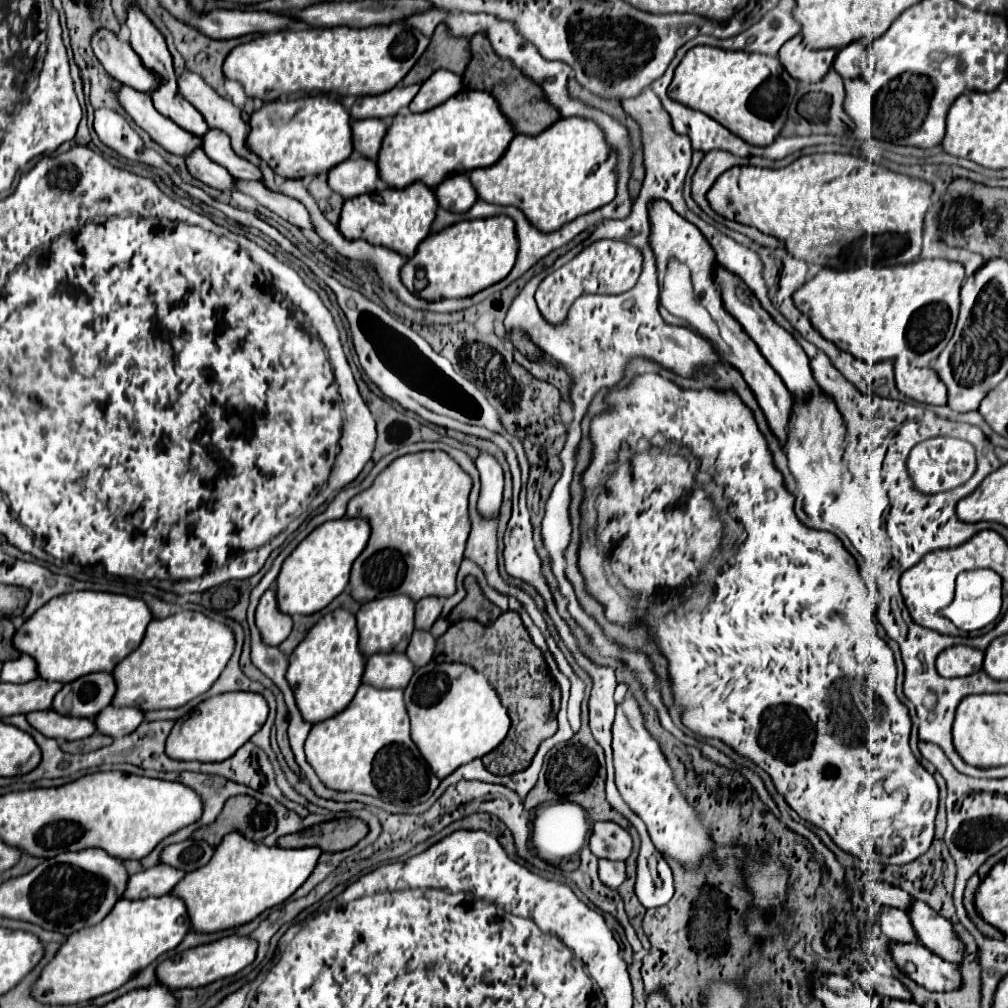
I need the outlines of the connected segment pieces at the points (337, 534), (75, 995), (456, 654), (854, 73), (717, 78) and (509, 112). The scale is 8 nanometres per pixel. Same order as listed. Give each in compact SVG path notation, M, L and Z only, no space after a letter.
M364 519L326 521L316 527L284 561L276 577L276 603L286 615L312 615L324 609L348 585L352 561L362 553L370 537L370 525Z
M162 895L138 901L120 899L100 925L68 935L54 959L32 983L32 997L46 1005L74 1005L110 993L122 987L156 957L174 949L188 931L190 921L186 907L178 897Z
M506 611L490 627L484 627L478 621L458 621L436 639L436 647L444 655L444 661L466 663L482 673L494 685L500 703L508 709L512 719L506 739L494 751L482 757L484 767L496 775L512 775L526 769L540 741L556 733L556 717L552 715L552 701L546 697L550 691L544 689L552 681L548 667L540 649L532 643L518 613Z
M852 43L844 49L838 51L836 59L834 59L834 69L842 79L854 79L860 75L860 67L858 67L858 59L864 53L864 45L862 43Z
M698 45L690 49L676 67L668 95L712 117L742 141L764 147L770 145L784 127L788 107L796 95L796 85L796 79L786 73L778 57Z
M478 33L470 37L470 53L472 53L472 61L466 67L466 73L462 75L462 87L492 93L492 97L498 101L500 111L512 123L516 133L538 135L550 123L560 119L558 111L544 101L542 89L536 83L528 81L528 77L524 77L508 59L498 59L496 53L492 53L492 45L486 41L484 35Z

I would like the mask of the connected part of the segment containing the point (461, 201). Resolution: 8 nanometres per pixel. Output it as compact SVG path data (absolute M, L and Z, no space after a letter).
M452 175L446 181L442 181L436 189L434 195L438 199L438 205L450 213L464 213L468 211L478 195L468 179L468 175Z

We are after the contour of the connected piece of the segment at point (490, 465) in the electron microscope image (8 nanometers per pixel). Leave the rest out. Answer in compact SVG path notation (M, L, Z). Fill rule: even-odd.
M480 453L480 457L476 459L476 469L480 471L480 497L476 509L482 517L494 519L502 503L502 487L504 487L502 467L492 455Z

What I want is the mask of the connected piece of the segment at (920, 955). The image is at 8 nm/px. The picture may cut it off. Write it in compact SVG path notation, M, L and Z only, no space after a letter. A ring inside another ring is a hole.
M892 941L888 951L898 969L906 971L906 965L912 963L914 967L908 971L908 977L928 991L948 991L960 985L960 973L956 973L956 965L934 955L920 943Z

